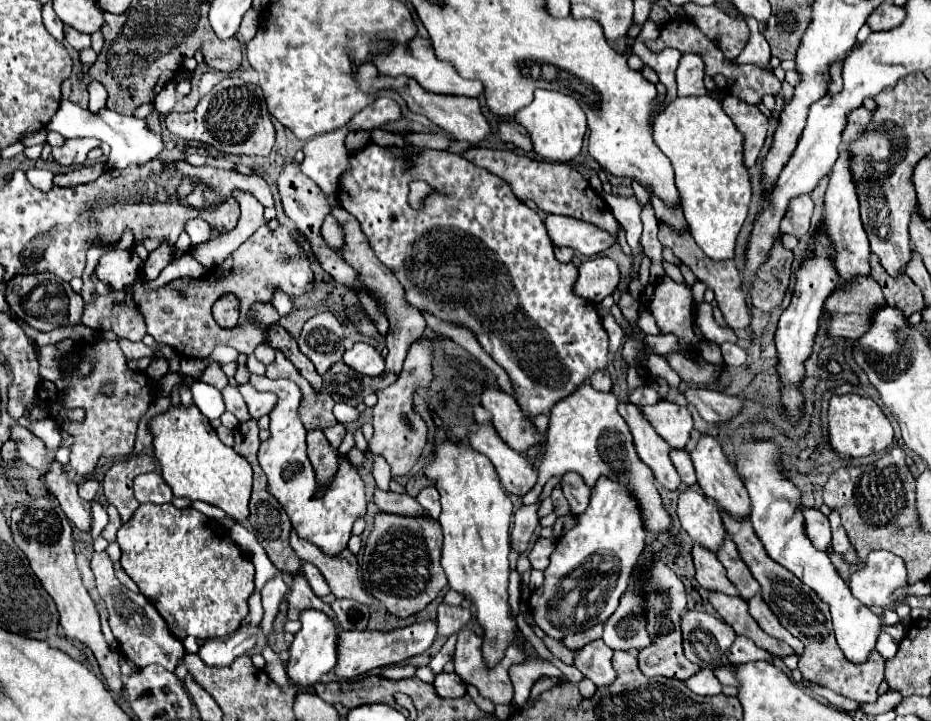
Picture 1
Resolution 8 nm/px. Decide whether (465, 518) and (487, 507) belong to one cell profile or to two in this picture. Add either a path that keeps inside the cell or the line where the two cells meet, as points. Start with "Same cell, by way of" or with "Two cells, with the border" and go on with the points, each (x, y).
Same cell, by way of (474, 510)

